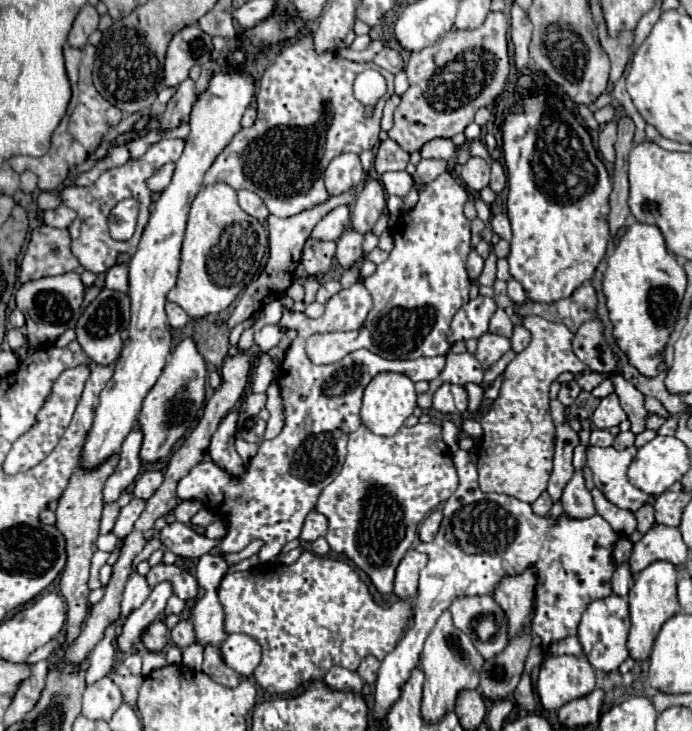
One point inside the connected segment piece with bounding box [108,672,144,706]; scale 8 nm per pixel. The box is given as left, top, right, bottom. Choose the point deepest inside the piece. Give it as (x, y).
(129, 685)

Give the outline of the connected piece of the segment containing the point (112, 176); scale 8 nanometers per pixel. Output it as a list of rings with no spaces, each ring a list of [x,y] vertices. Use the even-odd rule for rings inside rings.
[[[162,138],[160,142],[152,144],[146,150],[146,154],[140,156],[138,160],[128,160],[124,166],[110,168],[110,170],[102,172],[100,178],[94,184],[84,186],[84,188],[80,188],[80,186],[64,186],[58,192],[60,202],[66,204],[68,208],[72,208],[78,214],[76,222],[72,222],[68,230],[70,230],[70,236],[72,236],[72,252],[86,270],[90,270],[94,274],[102,274],[102,272],[106,272],[106,268],[116,264],[118,254],[122,254],[122,252],[134,254],[136,252],[136,244],[140,240],[142,228],[146,226],[146,220],[150,216],[150,204],[154,202],[152,190],[148,188],[146,180],[150,176],[154,176],[164,164],[176,162],[178,156],[182,154],[182,148],[184,148],[184,140],[180,140],[180,138]],[[124,198],[136,198],[140,202],[140,216],[138,216],[136,234],[126,242],[116,242],[116,240],[112,240],[112,236],[108,232],[108,214]]]

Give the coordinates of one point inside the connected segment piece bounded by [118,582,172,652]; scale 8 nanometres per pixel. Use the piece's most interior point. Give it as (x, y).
(141, 618)

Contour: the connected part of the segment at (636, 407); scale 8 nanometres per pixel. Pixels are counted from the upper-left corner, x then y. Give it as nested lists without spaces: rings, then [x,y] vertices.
[[[614,374],[610,376],[610,380],[614,382],[616,394],[620,398],[620,404],[624,408],[624,412],[628,414],[628,420],[632,424],[632,432],[640,434],[646,428],[646,408],[644,408],[644,396],[642,392],[638,392],[628,380],[622,378],[622,374]]]

